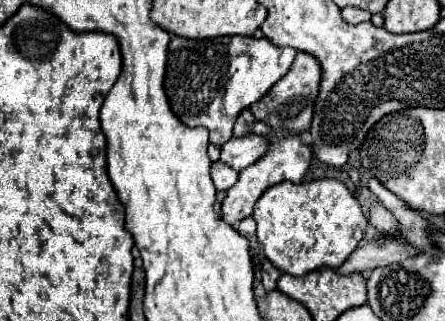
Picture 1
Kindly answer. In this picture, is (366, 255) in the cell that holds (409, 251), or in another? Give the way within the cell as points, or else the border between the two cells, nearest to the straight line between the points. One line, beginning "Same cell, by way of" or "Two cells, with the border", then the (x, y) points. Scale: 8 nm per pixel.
Same cell, by way of (388, 252)

